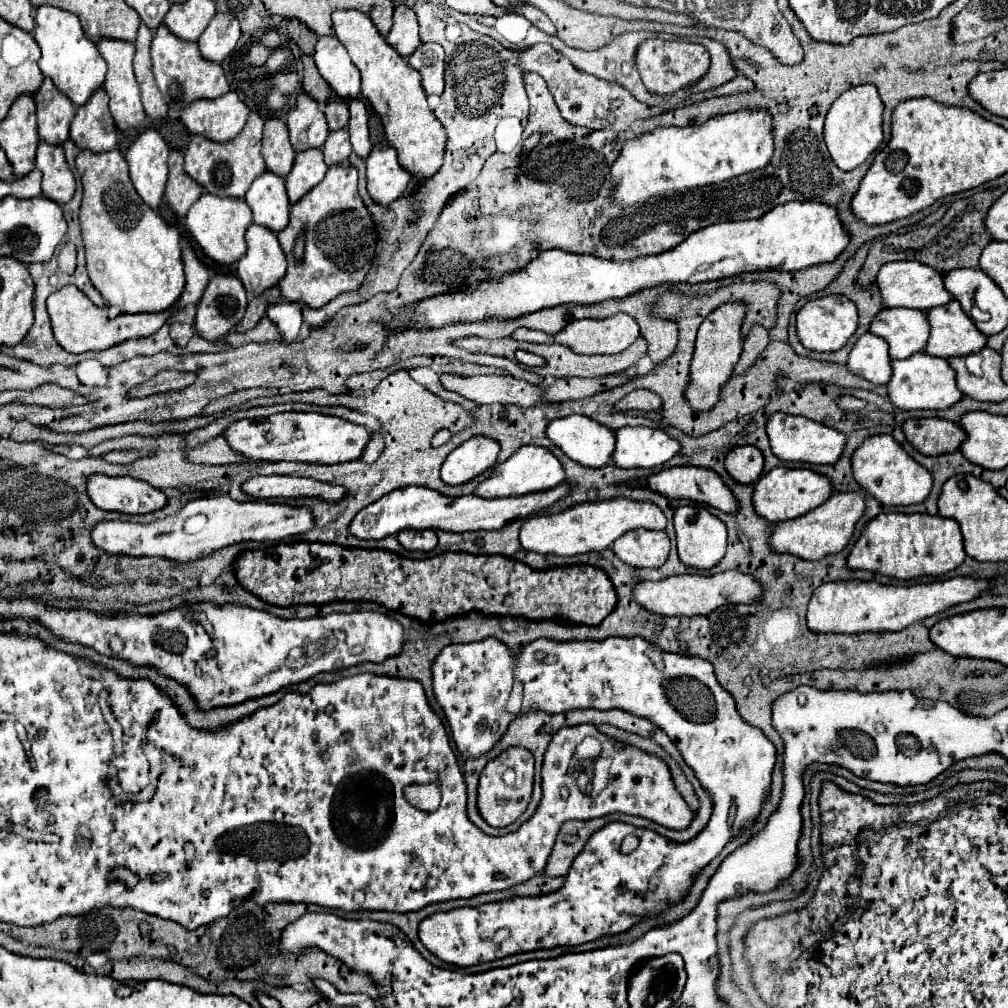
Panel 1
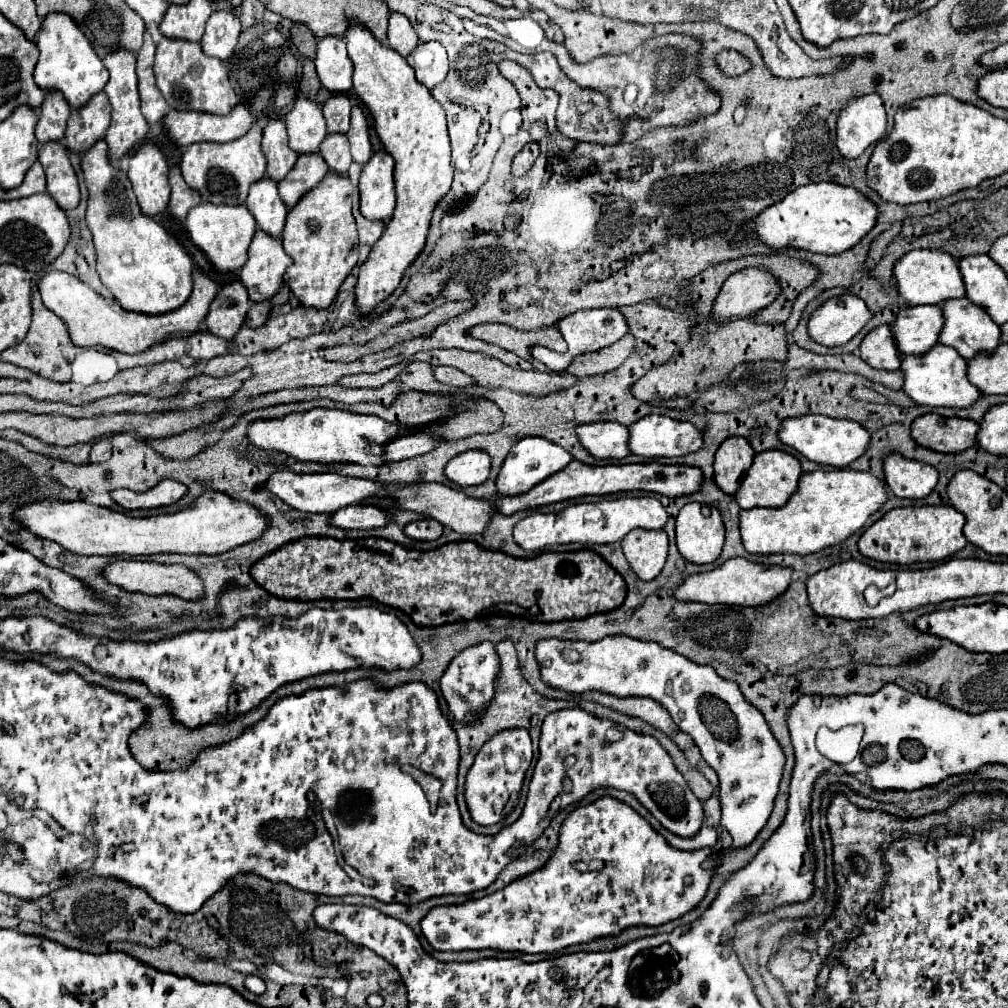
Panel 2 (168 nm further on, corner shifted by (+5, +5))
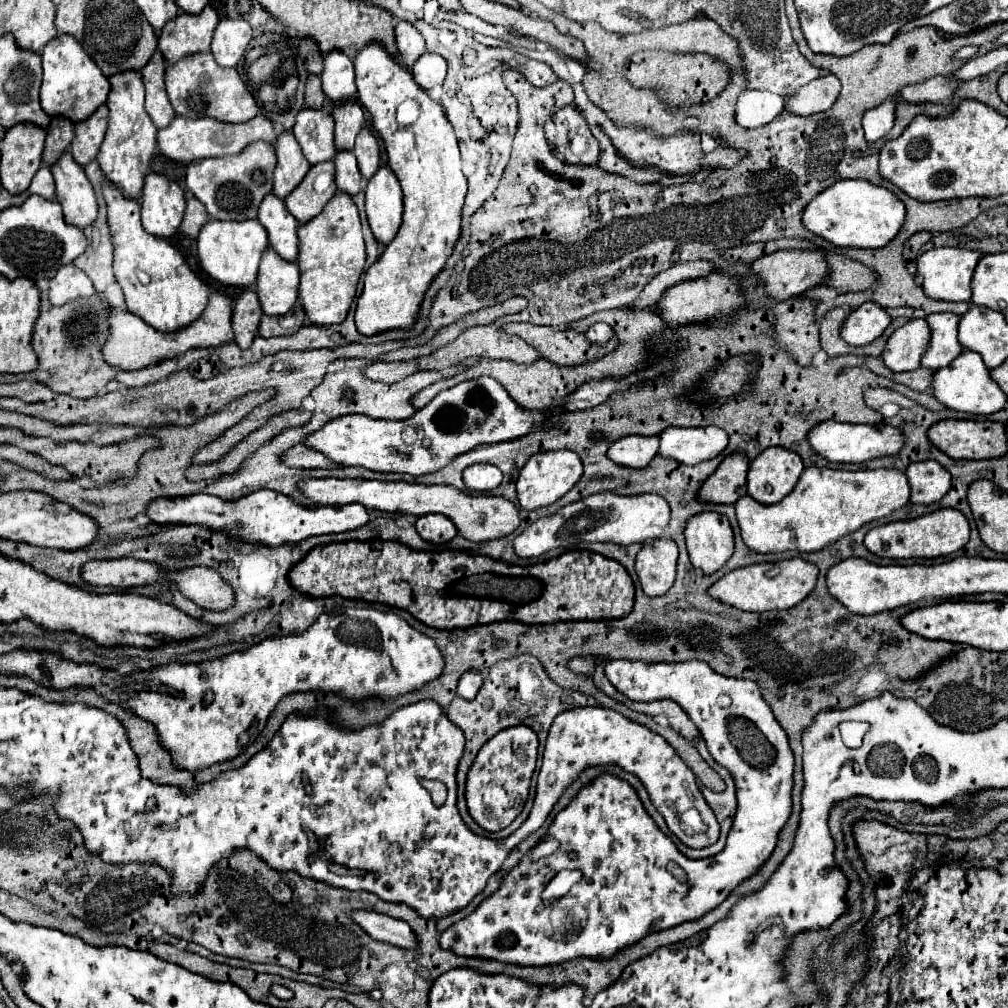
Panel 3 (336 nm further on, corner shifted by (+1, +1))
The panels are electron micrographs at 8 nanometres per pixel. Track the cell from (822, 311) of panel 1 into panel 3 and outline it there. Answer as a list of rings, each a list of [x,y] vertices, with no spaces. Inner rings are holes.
[[[866,302],[852,310],[852,314],[846,318],[842,326],[842,338],[852,346],[864,346],[874,342],[890,326],[890,322],[892,318],[886,308]]]

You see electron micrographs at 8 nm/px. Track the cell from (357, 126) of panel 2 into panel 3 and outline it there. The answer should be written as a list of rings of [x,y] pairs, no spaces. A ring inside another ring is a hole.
[[[364,128],[358,138],[356,138],[356,146],[352,150],[358,158],[358,168],[362,172],[364,178],[372,178],[380,166],[380,148],[376,138],[372,136],[372,132],[368,128]]]

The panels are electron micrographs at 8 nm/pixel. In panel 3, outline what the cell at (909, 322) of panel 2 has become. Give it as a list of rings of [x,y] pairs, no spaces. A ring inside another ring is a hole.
[[[944,312],[944,314],[930,314],[926,318],[932,328],[930,346],[926,350],[926,358],[922,358],[922,366],[930,370],[938,370],[948,366],[958,354],[964,352],[964,346],[958,342],[958,322],[960,316]]]

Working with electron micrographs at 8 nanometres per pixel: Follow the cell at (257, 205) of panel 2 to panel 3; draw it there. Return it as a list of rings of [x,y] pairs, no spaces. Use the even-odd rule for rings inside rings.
[[[268,194],[258,210],[258,220],[260,224],[266,228],[268,238],[270,238],[270,246],[286,260],[296,260],[298,256],[298,220],[294,220],[294,216],[286,210],[284,202],[274,196]]]

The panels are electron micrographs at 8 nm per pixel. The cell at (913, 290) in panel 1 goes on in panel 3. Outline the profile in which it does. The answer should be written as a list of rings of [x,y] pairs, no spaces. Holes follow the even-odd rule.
[[[932,248],[924,252],[918,258],[918,274],[922,276],[924,292],[934,300],[968,302],[972,298],[970,280],[980,258],[982,258],[982,252],[966,250],[966,248]]]

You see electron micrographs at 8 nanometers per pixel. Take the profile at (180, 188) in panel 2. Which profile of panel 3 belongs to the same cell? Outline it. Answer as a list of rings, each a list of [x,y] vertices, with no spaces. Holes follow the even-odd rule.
[[[188,198],[188,206],[186,206],[186,214],[184,214],[180,230],[184,234],[188,234],[190,238],[196,238],[200,234],[200,228],[208,220],[210,220],[210,216],[206,214],[206,208],[202,206],[202,202],[198,202],[196,198]]]

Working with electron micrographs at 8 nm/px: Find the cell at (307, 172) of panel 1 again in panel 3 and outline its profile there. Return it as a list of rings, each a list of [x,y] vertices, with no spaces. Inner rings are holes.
[[[322,162],[310,168],[310,172],[306,174],[306,178],[302,180],[302,184],[288,196],[284,198],[284,204],[288,208],[288,212],[300,222],[310,222],[312,218],[316,218],[316,214],[320,214],[324,210],[324,206],[328,204],[328,200],[336,194],[336,186],[332,184],[324,194],[318,194],[314,190],[314,180],[320,172],[334,172],[334,162]]]

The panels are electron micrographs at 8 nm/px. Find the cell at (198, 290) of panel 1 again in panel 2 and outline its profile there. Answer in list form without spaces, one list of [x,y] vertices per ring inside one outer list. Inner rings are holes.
[[[194,268],[192,270],[192,294],[186,300],[186,304],[180,306],[178,310],[158,314],[158,316],[128,312],[116,300],[102,298],[90,286],[82,284],[76,276],[66,274],[66,272],[48,272],[40,282],[40,294],[42,294],[44,306],[50,312],[54,312],[58,318],[62,318],[62,322],[66,322],[70,340],[76,346],[102,346],[102,348],[110,348],[118,352],[136,354],[164,338],[186,336],[196,330],[202,330],[208,306],[212,298],[216,296],[216,282],[212,282],[198,268]]]

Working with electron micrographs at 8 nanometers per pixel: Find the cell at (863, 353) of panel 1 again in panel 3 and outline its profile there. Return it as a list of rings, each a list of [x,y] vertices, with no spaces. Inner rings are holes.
[[[910,320],[898,328],[882,354],[884,364],[894,372],[908,372],[920,366],[930,342],[930,326],[926,320]]]

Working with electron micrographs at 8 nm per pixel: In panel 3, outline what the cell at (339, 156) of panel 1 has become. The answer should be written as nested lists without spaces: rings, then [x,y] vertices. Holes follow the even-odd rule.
[[[338,152],[334,156],[336,164],[336,186],[340,192],[346,192],[350,196],[358,194],[362,190],[362,176],[356,164],[354,152]]]

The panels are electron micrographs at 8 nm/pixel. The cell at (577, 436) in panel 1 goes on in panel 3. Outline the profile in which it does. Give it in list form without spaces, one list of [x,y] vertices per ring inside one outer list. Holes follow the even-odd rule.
[[[628,436],[614,442],[608,458],[626,468],[646,468],[658,454],[658,436]]]

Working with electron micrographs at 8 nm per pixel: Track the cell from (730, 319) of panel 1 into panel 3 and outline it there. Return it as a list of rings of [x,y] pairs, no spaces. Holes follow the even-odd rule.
[[[816,248],[814,250],[778,250],[774,254],[766,254],[758,258],[752,264],[752,270],[764,282],[770,298],[786,300],[792,296],[800,296],[808,292],[810,288],[822,284],[822,280],[828,276],[828,262],[824,258],[824,252]]]

